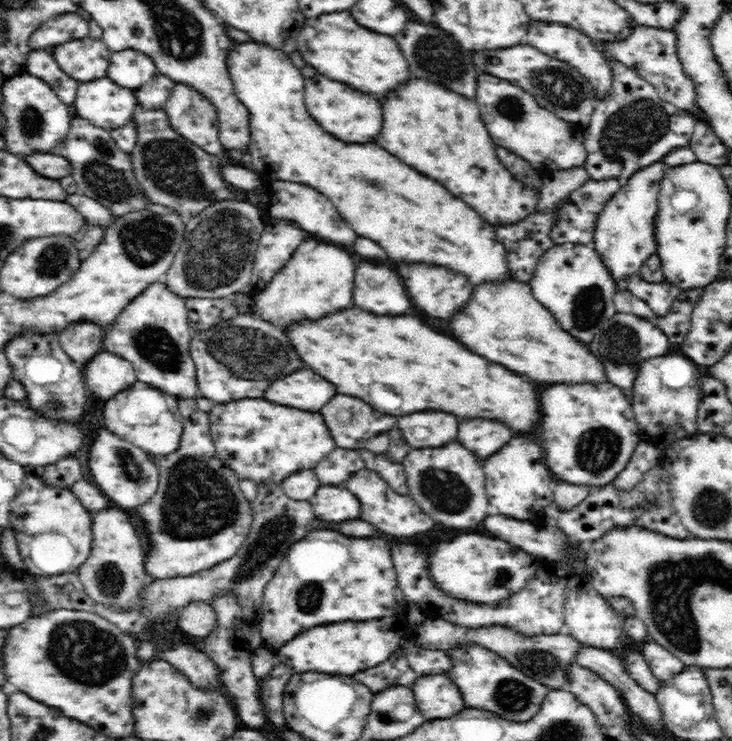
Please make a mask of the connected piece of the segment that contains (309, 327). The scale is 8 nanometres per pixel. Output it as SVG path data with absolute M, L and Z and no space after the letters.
M360 306L342 308L322 318L296 318L282 326L282 332L298 358L318 376L336 386L340 394L350 394L372 404L386 414L408 414L414 410L434 408L460 416L496 416L516 426L516 432L530 432L536 424L538 404L530 384L504 366L470 352L464 344L434 332L414 316L378 316Z

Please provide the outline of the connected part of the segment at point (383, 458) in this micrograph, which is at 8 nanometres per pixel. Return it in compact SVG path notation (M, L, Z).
M368 448L357 449L364 466L379 474L379 477L397 494L410 495L408 477L403 461L394 461L388 451L376 453Z

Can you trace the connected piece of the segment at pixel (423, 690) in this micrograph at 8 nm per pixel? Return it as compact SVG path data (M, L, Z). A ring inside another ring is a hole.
M446 674L418 678L414 684L414 692L418 709L428 720L450 718L463 712L467 706L460 688Z

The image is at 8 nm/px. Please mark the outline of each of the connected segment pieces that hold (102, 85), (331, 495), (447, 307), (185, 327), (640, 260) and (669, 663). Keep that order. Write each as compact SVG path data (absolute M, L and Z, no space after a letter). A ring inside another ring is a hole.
M106 76L81 82L72 110L96 127L112 131L131 122L138 108L134 89Z
M320 486L316 496L312 496L310 504L314 517L330 522L359 518L358 499L340 486Z
M400 266L400 276L404 278L404 284L408 284L408 290L412 294L412 300L422 308L428 316L440 318L440 320L452 320L460 312L466 310L466 306L472 300L474 286L464 280L457 272L450 272L447 268L430 268L430 266Z
M163 281L153 284L146 292L132 300L118 319L107 325L108 330L104 336L103 349L108 349L123 356L134 367L136 381L146 382L154 388L175 396L179 400L197 400L200 394L198 382L198 369L192 357L192 340L195 331L191 329L190 313L188 312L187 299L173 295Z
M690 144L674 147L657 162L634 172L599 214L594 244L619 285L626 275L638 272L639 268L660 250L656 216L659 212L660 188L663 187L664 177L672 168L694 162L697 162L697 156Z
M648 640L642 644L642 654L646 656L646 662L652 671L652 674L664 684L664 680L670 680L676 676L684 664L679 658L672 656L664 646L660 646L654 640Z

